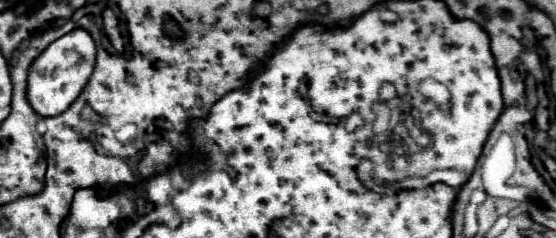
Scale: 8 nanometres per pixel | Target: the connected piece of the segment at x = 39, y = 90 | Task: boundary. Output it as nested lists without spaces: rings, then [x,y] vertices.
[[[73,29],[61,39],[53,41],[29,67],[27,101],[41,117],[55,117],[63,113],[83,91],[95,67],[95,41],[85,29]]]

